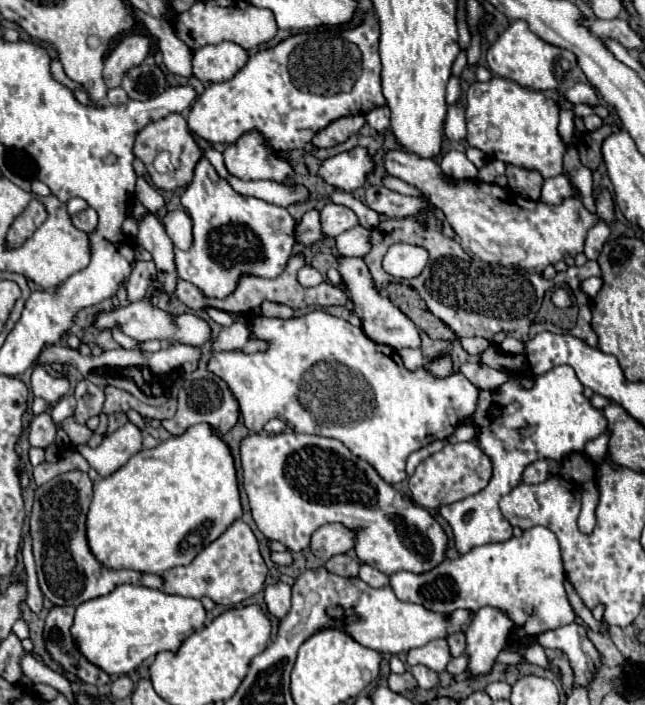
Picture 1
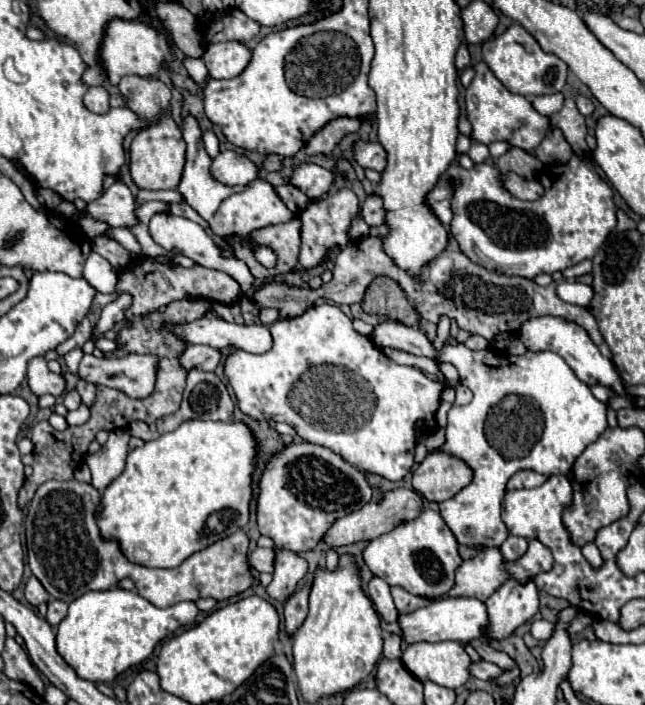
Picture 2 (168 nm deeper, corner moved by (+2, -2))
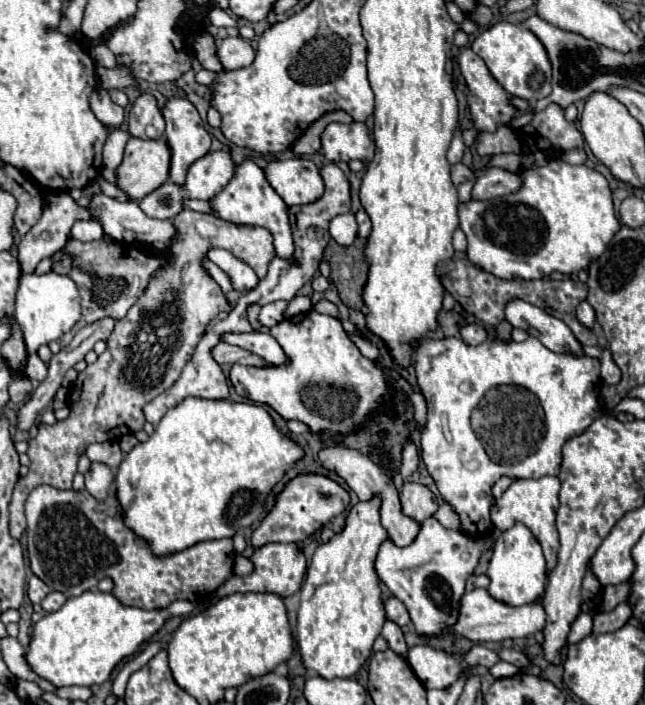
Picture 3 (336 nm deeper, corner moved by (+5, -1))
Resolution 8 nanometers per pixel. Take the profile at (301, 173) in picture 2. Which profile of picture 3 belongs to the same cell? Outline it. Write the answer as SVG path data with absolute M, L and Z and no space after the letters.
M306 157L270 161L264 167L264 175L288 207L316 201L324 193L320 171Z

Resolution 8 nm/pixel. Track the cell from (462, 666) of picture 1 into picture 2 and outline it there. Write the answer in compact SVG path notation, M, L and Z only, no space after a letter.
M483 660L479 664L469 666L469 674L475 676L475 678L481 678L481 680L491 680L491 678L495 678L495 676L501 674L501 668L495 666L495 664L491 664L491 662L485 662Z

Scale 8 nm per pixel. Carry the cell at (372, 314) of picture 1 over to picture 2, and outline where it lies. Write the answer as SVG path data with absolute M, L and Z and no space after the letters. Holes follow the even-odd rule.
M383 320L373 326L371 340L379 348L391 346L415 356L451 362L459 370L461 384L473 392L471 404L449 410L447 442L439 448L463 458L473 470L473 482L451 500L439 504L441 516L457 542L469 548L501 546L509 536L501 520L501 502L505 486L515 472L529 468L547 476L567 474L581 450L607 430L605 404L591 394L589 386L555 352L527 350L523 356L503 356L491 348L475 352L465 344L445 344L441 354L437 354L419 328L409 328L395 320ZM511 390L527 390L527 396Z

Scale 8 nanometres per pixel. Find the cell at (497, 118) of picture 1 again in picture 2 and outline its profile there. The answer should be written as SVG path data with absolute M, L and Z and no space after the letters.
M479 62L475 66L475 78L465 92L465 104L467 118L473 126L471 140L487 146L491 142L507 142L509 146L517 146L529 154L535 154L541 138L545 138L547 130L551 128L549 118L537 114L537 110L533 110L533 104L525 96L513 94L501 82L497 82L495 74L489 70L489 66L485 66L485 62Z

